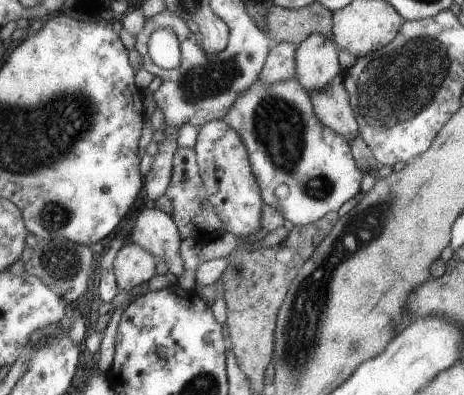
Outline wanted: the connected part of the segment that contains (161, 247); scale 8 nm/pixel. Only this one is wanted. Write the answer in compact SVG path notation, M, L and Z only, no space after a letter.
M143 205L135 223L131 230L131 241L152 253L155 263L166 259L168 271L181 279L185 265L179 257L179 247L183 242L172 216L153 205Z

